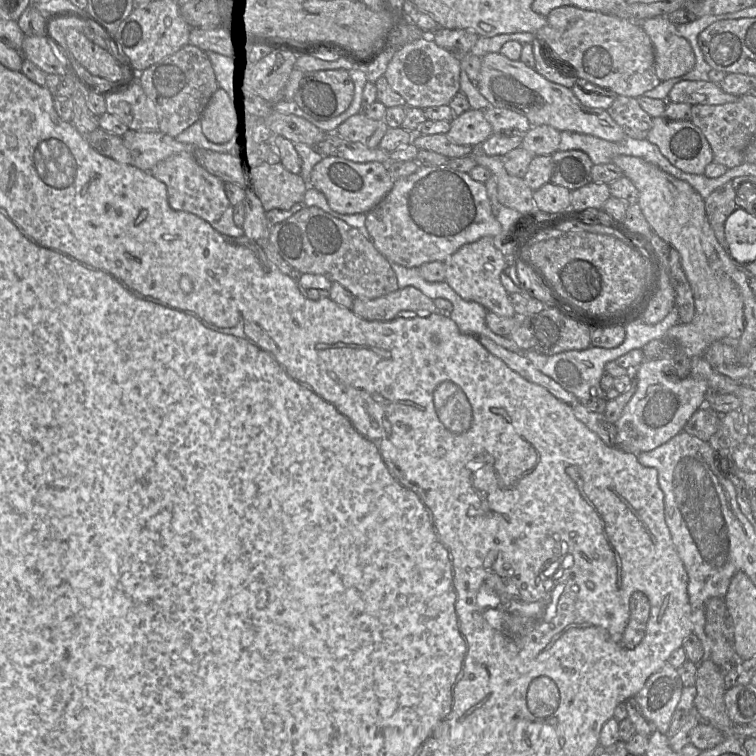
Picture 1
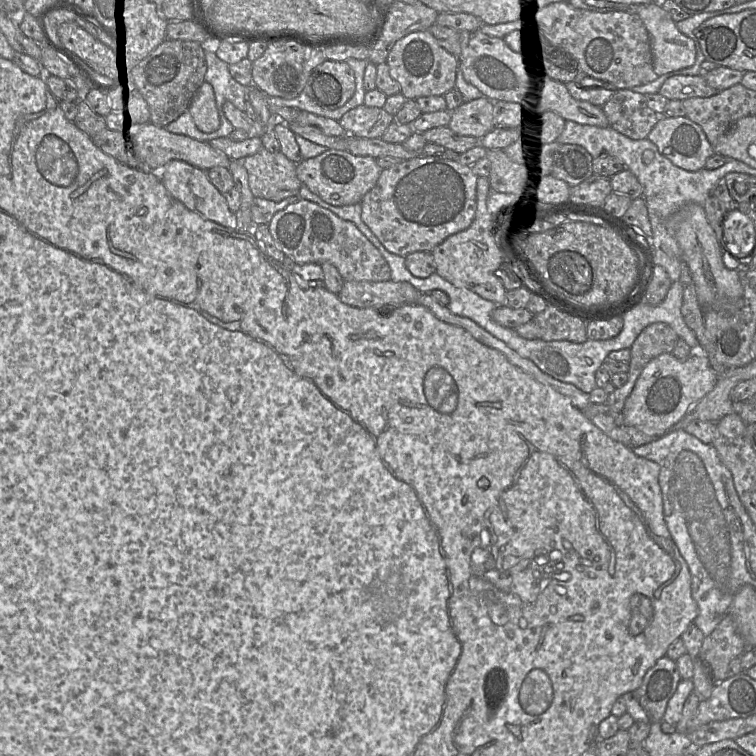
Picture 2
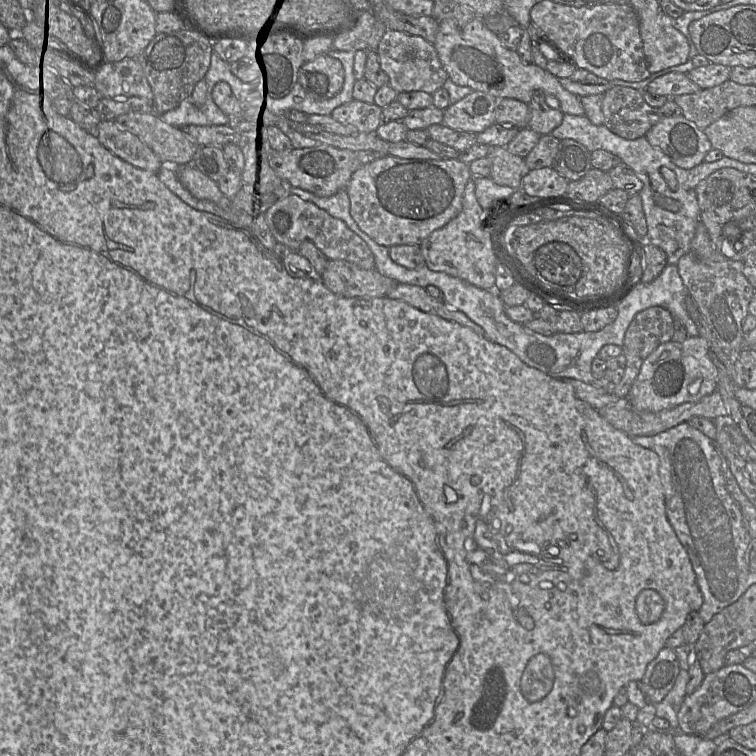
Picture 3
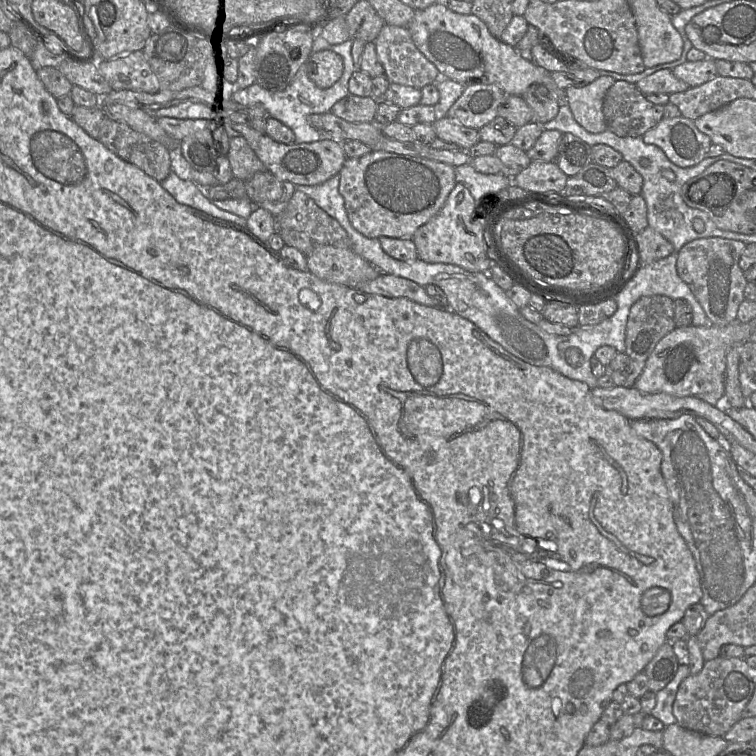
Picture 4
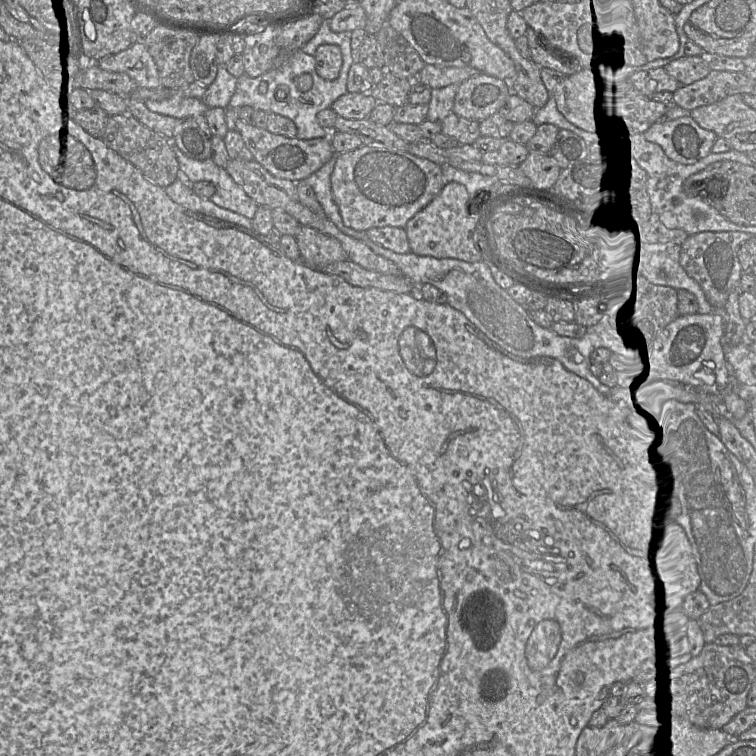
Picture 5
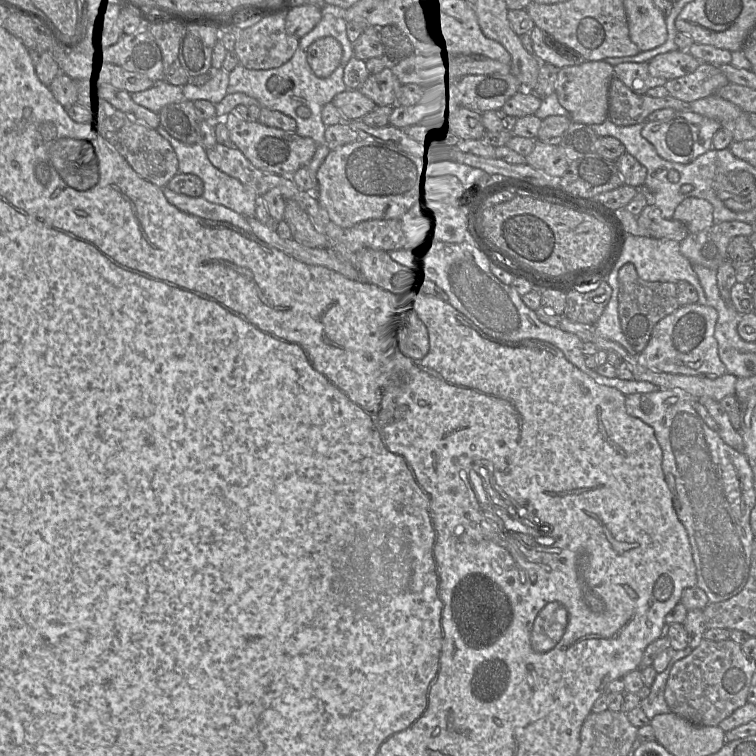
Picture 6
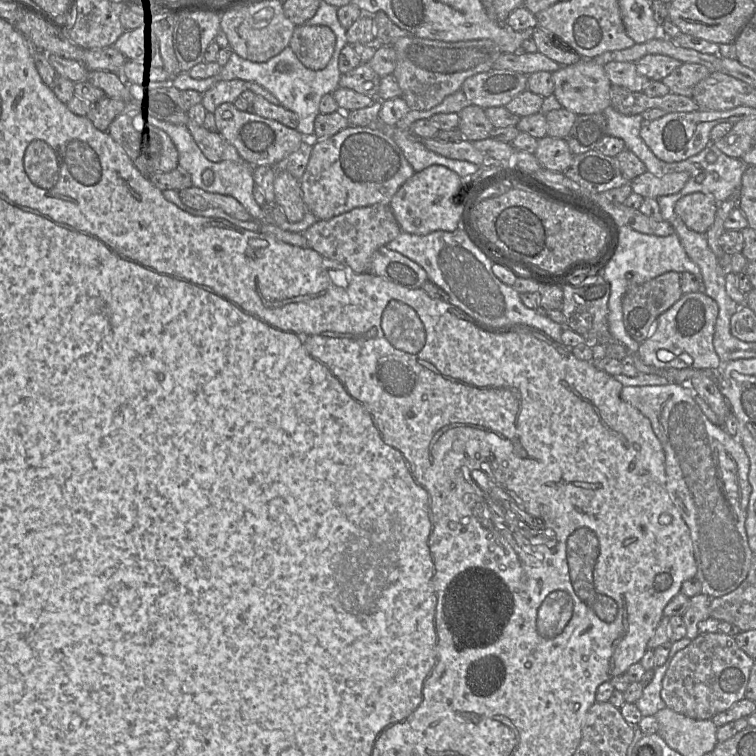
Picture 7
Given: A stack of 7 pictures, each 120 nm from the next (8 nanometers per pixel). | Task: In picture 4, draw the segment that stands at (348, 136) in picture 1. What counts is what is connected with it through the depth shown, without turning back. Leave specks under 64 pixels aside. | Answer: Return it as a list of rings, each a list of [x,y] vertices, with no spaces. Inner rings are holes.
[[[347,95],[331,108],[331,113],[348,122],[374,122],[377,102],[372,96]]]

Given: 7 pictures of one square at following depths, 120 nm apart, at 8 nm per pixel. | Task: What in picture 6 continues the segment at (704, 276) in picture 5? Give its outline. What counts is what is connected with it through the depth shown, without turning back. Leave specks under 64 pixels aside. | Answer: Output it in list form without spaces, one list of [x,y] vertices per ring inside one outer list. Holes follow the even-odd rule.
[[[737,220],[721,222],[680,242],[682,255],[692,264],[716,271],[728,258],[727,247],[736,236],[749,237],[754,226]]]

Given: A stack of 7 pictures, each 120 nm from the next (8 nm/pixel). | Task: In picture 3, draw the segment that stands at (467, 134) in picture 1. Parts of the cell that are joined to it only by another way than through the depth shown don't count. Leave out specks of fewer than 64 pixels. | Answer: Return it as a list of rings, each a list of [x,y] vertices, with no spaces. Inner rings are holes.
[[[473,90],[444,110],[442,123],[455,130],[479,134],[495,123],[498,99],[489,93]]]

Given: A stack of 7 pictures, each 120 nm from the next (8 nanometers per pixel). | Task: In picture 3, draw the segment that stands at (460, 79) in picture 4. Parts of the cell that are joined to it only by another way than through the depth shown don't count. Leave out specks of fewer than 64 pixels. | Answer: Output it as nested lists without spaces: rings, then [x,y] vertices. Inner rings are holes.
[[[477,16],[464,25],[450,18],[438,22],[439,30],[433,45],[449,79],[455,84],[526,104],[529,104],[535,91],[543,91],[557,98],[563,114],[585,115],[580,97],[567,91],[550,72],[534,63],[524,62],[517,51],[503,46],[499,36],[485,25],[484,19]]]

